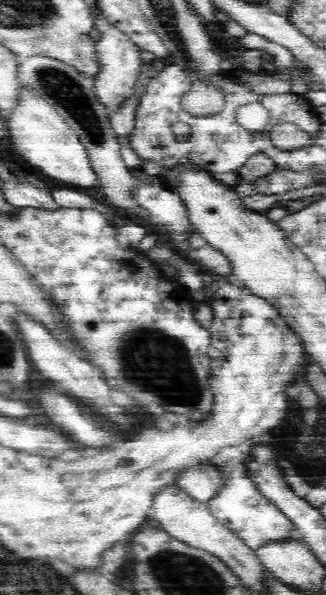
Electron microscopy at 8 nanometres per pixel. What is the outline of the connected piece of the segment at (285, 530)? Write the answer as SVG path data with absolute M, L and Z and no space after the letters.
M238 464L235 467L226 465L225 472L228 472L229 475L229 479L226 479L225 487L214 498L206 502L208 510L214 518L218 519L230 530L233 530L254 551L271 544L302 544L301 538L297 536L298 530L294 526L293 520L256 488L252 480L245 475L242 464Z

